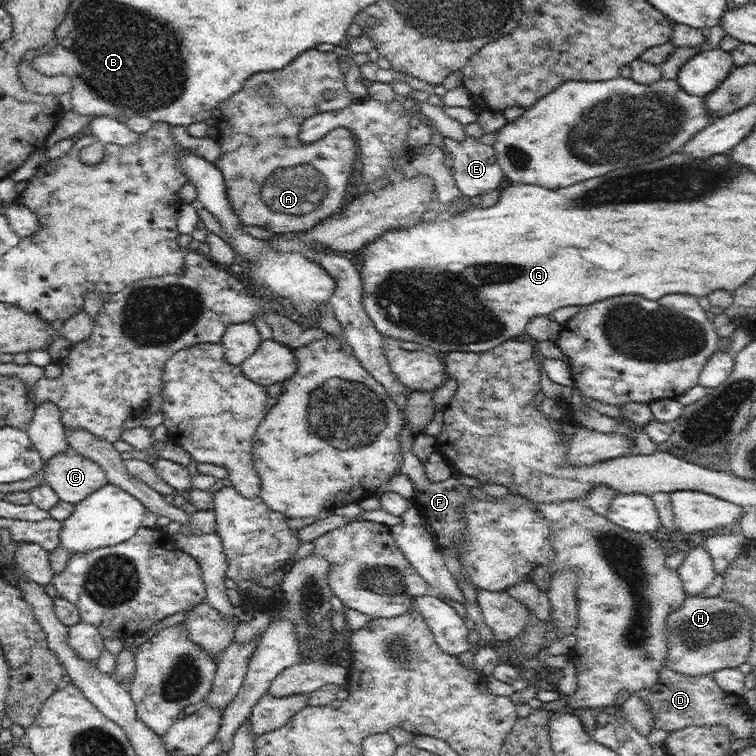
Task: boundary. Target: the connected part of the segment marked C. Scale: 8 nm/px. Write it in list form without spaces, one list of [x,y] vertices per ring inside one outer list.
[[[73,449],[54,455],[43,474],[59,500],[73,505],[107,483],[104,469]]]

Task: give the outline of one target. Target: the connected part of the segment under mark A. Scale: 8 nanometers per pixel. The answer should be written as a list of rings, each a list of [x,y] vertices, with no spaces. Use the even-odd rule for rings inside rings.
[[[312,47],[302,52],[282,70],[258,72],[249,76],[242,90],[219,104],[213,135],[220,143],[222,154],[215,166],[222,172],[230,206],[245,226],[262,227],[278,235],[302,233],[310,231],[324,219],[340,212],[348,198],[346,187],[358,150],[352,132],[347,128],[338,127],[312,143],[300,141],[298,133],[306,118],[321,112],[346,108],[353,101],[346,88],[344,67],[340,57],[334,51],[322,52]],[[260,84],[266,84],[272,90],[272,95],[258,95]],[[326,90],[334,92],[331,100],[324,98]]]

